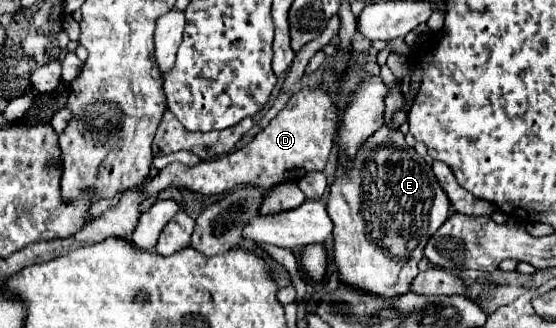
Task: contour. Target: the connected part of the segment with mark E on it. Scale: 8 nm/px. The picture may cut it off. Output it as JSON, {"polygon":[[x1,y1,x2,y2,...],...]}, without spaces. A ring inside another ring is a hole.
{"polygon":[[383,125,363,149,359,149,351,171,343,167,343,161,337,163,337,181,331,185,327,211,335,225,335,269,339,283,375,297,395,299,409,293,409,287,419,273,417,263,421,259,421,243,447,221,449,199,425,159,405,143,405,135,399,129]]}

